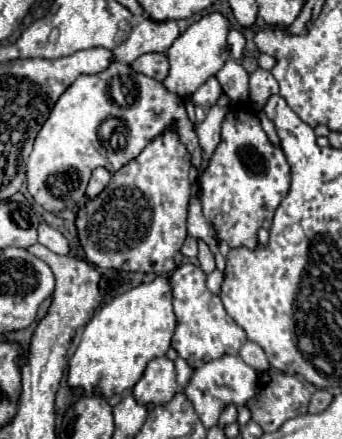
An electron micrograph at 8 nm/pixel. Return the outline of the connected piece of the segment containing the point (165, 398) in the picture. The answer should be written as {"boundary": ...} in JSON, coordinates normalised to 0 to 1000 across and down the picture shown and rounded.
{"boundary":[[[488,811],[442,820],[412,866],[389,879],[389,902],[406,920],[488,920],[518,893],[512,829]]]}

